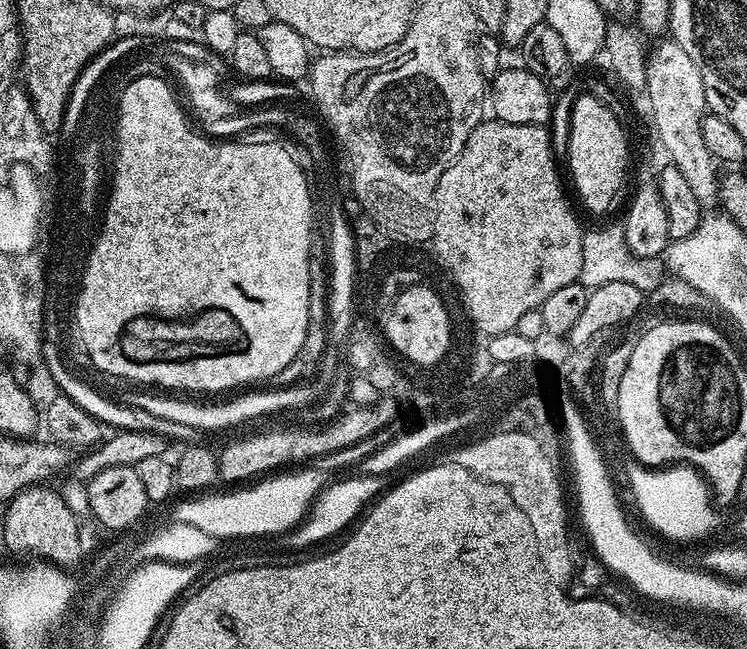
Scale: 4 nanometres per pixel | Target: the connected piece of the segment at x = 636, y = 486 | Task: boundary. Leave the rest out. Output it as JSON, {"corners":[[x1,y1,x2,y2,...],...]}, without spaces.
{"corners":[[629,459,626,478,643,518,660,534,688,542,698,540,716,529,718,516,711,491,702,475,690,466,651,468]]}

